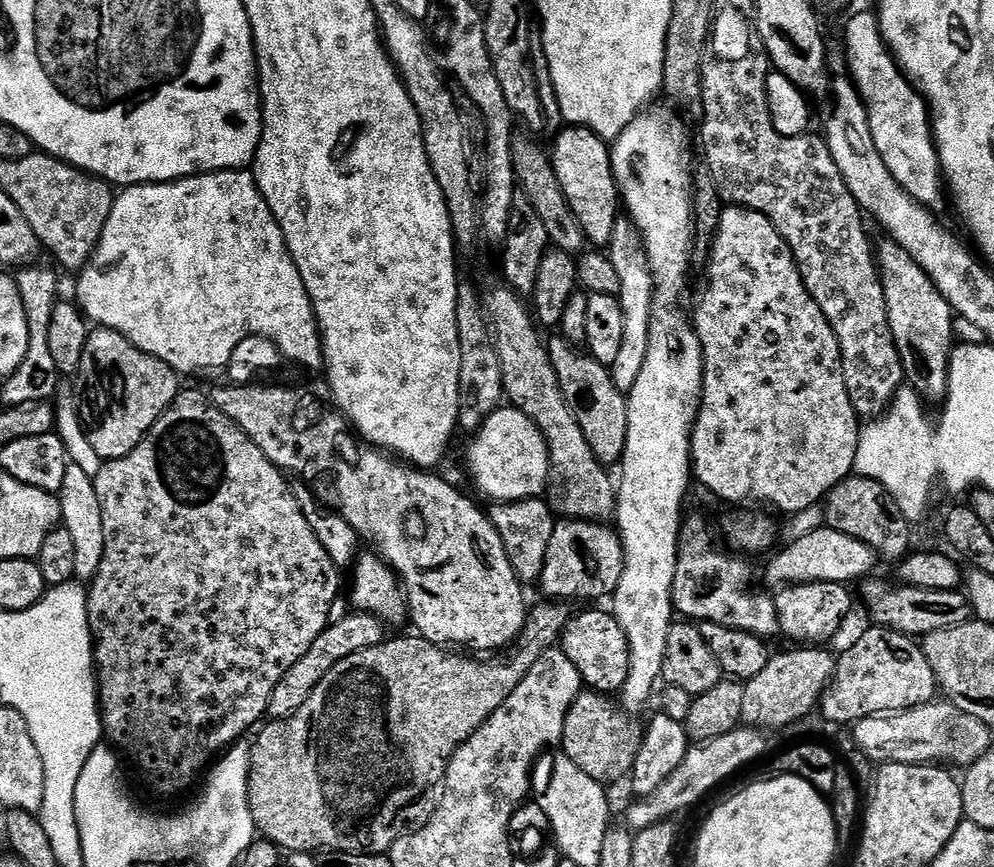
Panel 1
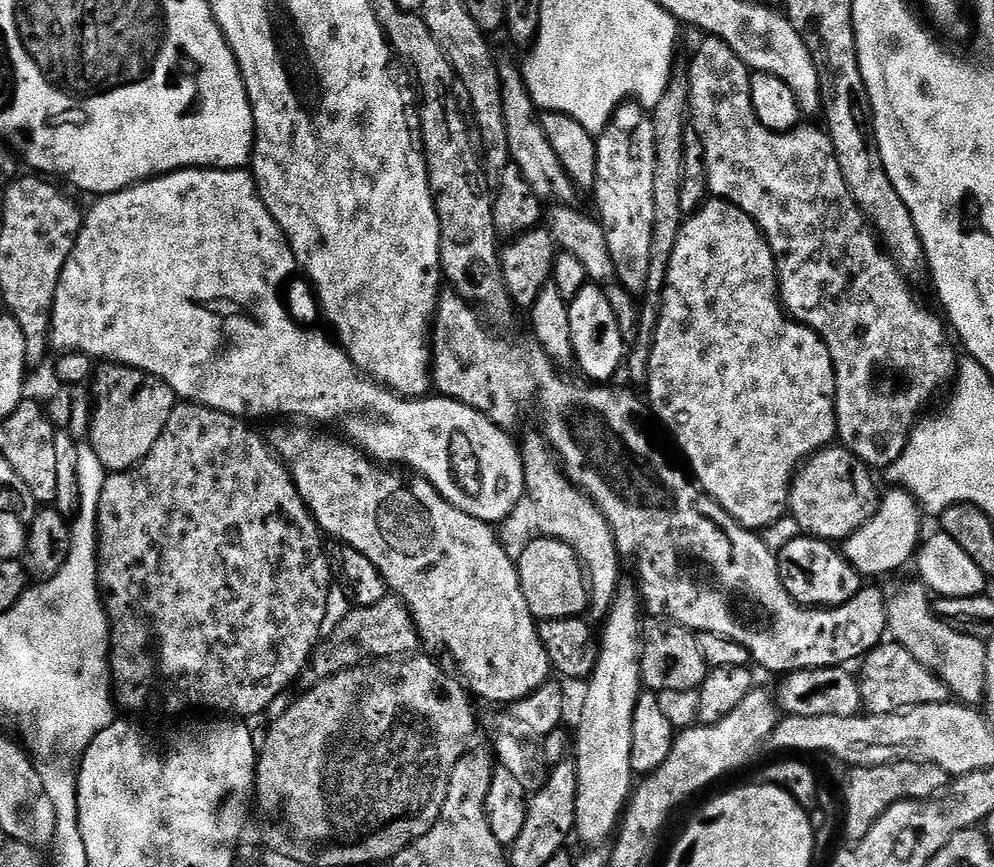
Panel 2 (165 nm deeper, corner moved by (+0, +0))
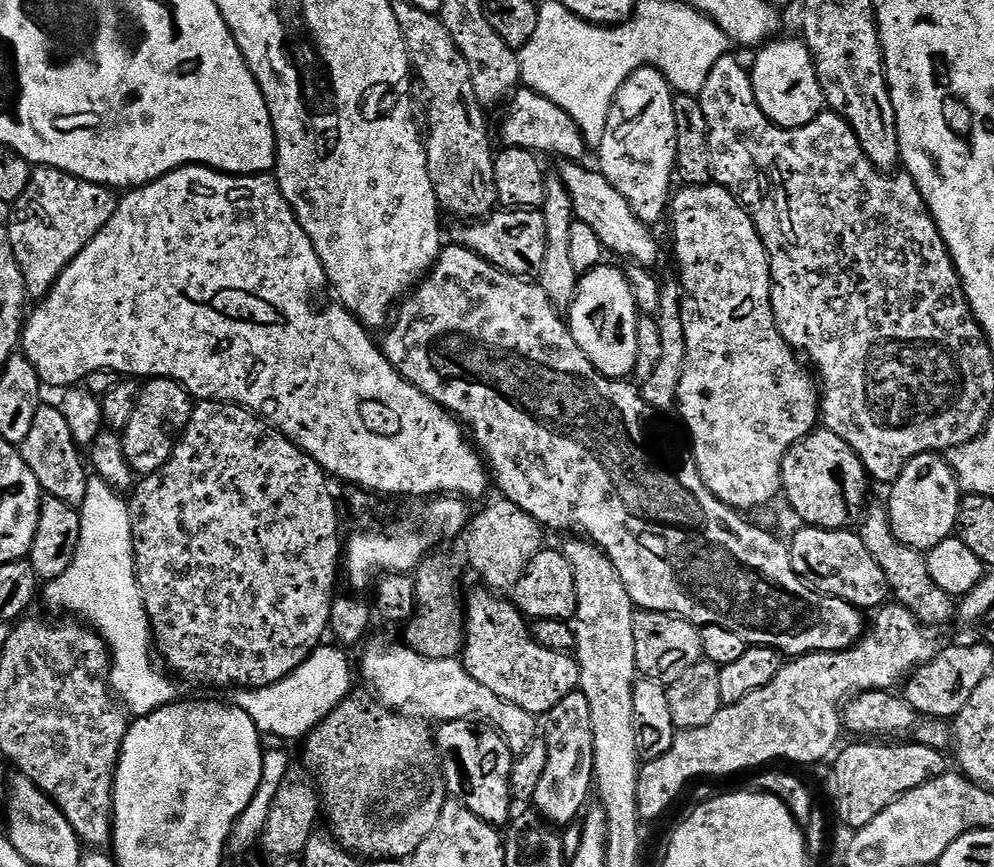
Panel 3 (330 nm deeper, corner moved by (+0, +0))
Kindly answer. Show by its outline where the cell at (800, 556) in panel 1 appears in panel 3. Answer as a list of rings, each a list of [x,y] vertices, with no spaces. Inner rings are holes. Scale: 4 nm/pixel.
[[[940,454],[916,456],[891,485],[886,507],[894,534],[906,546],[925,554],[955,533],[962,491],[947,459]]]

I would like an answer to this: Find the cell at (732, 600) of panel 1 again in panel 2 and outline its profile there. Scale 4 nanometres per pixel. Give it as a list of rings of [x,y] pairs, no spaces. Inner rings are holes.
[[[444,290],[440,293],[440,302],[436,306],[434,317],[434,331],[432,334],[432,346],[434,355],[432,358],[432,383],[435,391],[441,396],[449,396],[451,400],[462,402],[474,410],[478,410],[483,416],[489,416],[498,427],[505,430],[515,429],[515,424],[520,420],[520,404],[536,404],[536,412],[540,415],[539,427],[542,435],[548,441],[553,452],[556,453],[563,469],[568,474],[568,479],[581,488],[589,498],[602,510],[604,517],[608,519],[612,526],[612,533],[616,538],[616,547],[620,549],[621,557],[637,556],[640,559],[640,584],[638,591],[642,597],[642,604],[645,609],[653,612],[653,617],[663,618],[673,624],[681,624],[684,628],[691,628],[693,632],[699,634],[709,632],[730,638],[734,642],[744,644],[746,650],[750,650],[753,661],[761,664],[768,672],[780,672],[787,674],[798,670],[810,670],[811,668],[838,668],[851,665],[851,660],[855,662],[863,661],[864,657],[873,648],[879,648],[888,632],[888,602],[889,597],[884,596],[880,588],[861,587],[857,596],[850,598],[850,602],[839,604],[836,608],[808,608],[804,604],[798,603],[792,598],[780,577],[780,561],[777,553],[768,548],[766,542],[753,529],[743,528],[738,521],[732,517],[716,500],[713,500],[699,484],[690,479],[689,473],[683,467],[679,468],[666,453],[660,449],[660,444],[652,440],[652,428],[648,425],[650,421],[650,408],[643,399],[640,400],[628,388],[608,388],[612,386],[593,386],[583,379],[571,380],[568,376],[563,376],[561,369],[552,363],[539,341],[535,338],[529,340],[507,340],[504,336],[495,336],[491,332],[493,329],[482,319],[481,313],[467,300],[463,300],[455,290]]]

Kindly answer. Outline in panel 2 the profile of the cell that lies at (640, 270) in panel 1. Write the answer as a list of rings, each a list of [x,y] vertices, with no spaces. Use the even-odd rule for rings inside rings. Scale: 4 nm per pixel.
[[[625,102],[612,121],[599,133],[596,208],[605,230],[606,243],[616,267],[615,277],[626,291],[639,294],[648,286],[650,250],[654,242],[654,172],[656,170],[656,127],[649,109]]]

